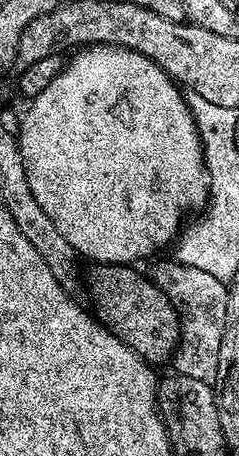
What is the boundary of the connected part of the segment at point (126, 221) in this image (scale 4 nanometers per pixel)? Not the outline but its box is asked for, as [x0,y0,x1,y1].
[17,44,209,266]

